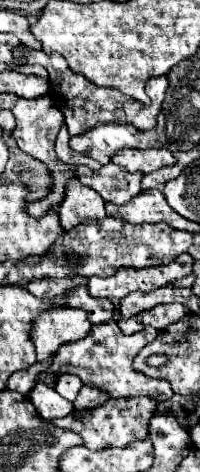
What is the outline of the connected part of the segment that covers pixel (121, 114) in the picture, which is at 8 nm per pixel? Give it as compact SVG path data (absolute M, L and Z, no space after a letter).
M19 49L21 53L25 53L25 61L27 63L41 63L47 71L49 71L49 85L51 85L51 97L55 97L57 107L61 109L61 113L65 115L65 123L69 129L69 135L83 135L85 131L93 129L99 123L129 123L141 131L155 127L165 91L167 91L167 77L157 77L149 81L149 99L151 105L143 105L123 93L119 93L117 89L99 89L97 85L91 85L85 77L79 77L77 73L73 73L67 65L67 61L58 53L47 55L43 51L33 51L33 49Z

